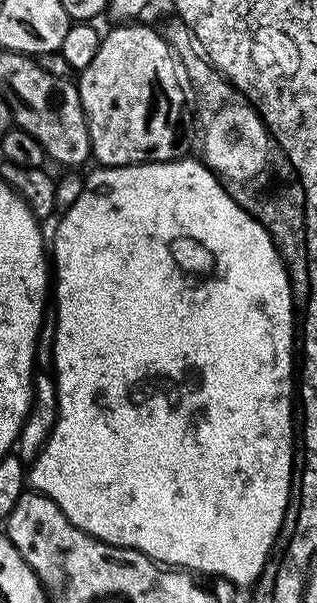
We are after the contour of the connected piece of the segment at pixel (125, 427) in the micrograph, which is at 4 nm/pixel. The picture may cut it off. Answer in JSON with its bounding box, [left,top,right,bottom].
[26,158,298,586]

